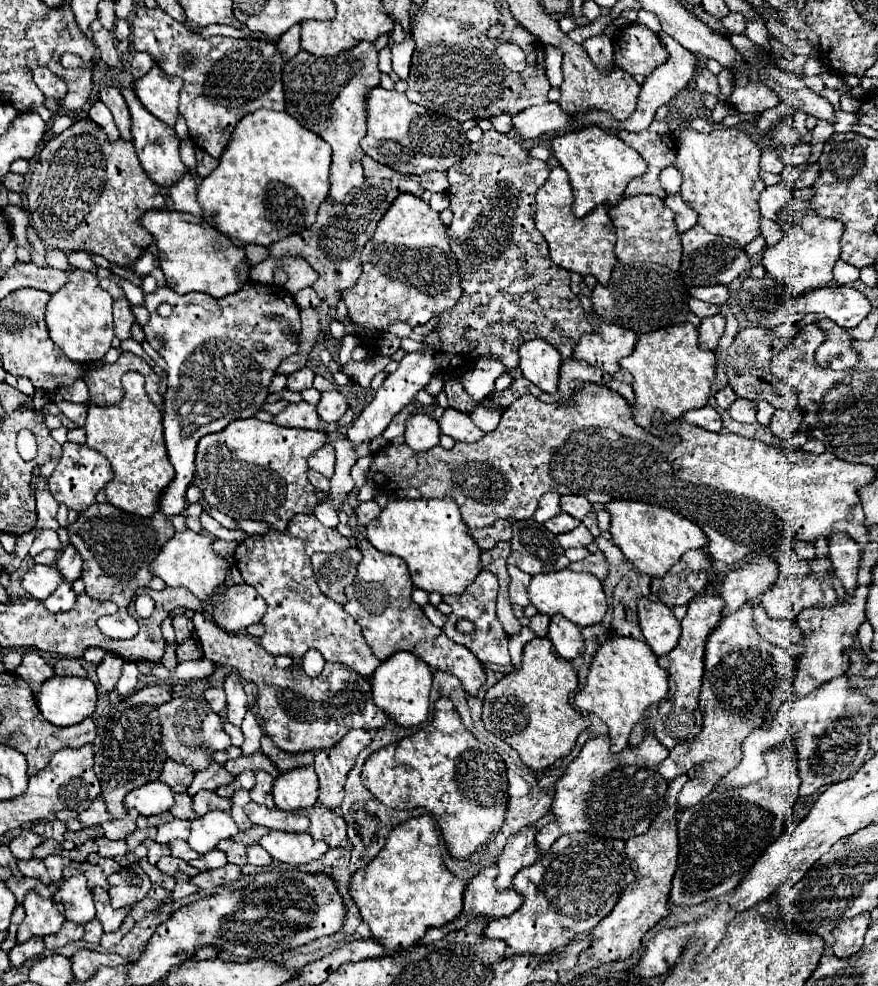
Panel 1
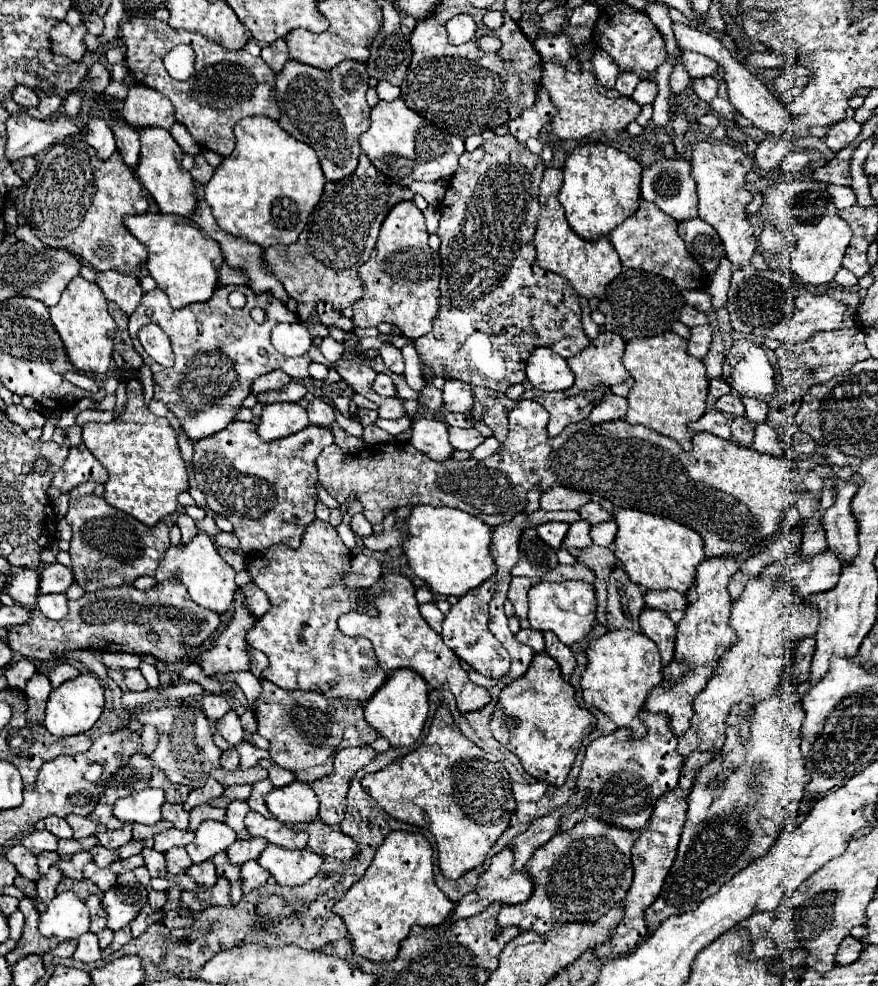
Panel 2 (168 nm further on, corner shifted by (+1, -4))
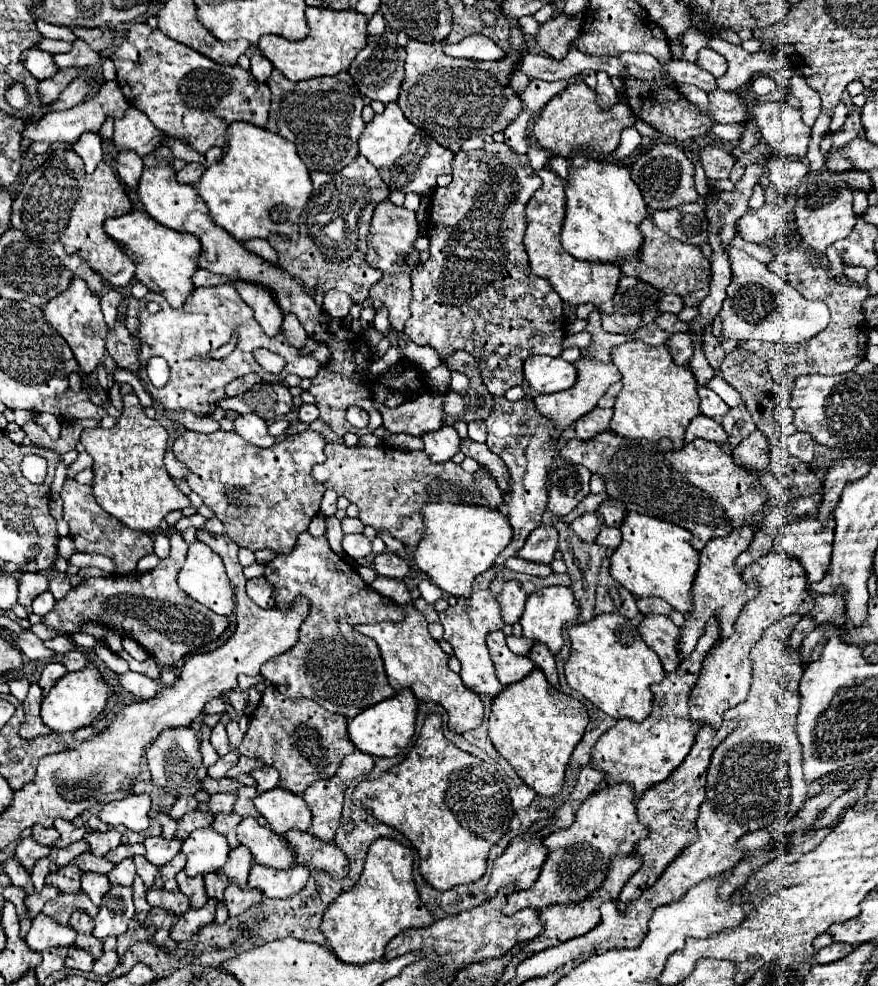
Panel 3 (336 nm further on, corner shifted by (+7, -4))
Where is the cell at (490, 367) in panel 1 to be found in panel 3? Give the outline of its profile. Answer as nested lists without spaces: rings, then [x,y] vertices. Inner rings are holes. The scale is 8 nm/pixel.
[[[421,394],[413,400],[405,400],[397,408],[387,408],[375,400],[373,403],[381,412],[383,428],[391,434],[423,436],[441,428],[441,416],[443,416],[441,394]]]

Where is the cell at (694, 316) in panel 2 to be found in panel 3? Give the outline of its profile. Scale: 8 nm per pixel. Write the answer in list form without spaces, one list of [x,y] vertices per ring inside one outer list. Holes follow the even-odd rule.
[[[659,314],[657,320],[655,320],[655,324],[657,324],[661,330],[669,332],[669,334],[673,334],[673,332],[687,332],[687,330],[689,330],[689,324],[681,322],[675,314]]]

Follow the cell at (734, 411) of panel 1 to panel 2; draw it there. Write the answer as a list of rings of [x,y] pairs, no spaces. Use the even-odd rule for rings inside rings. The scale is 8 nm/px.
[[[731,392],[731,394],[723,396],[723,398],[719,398],[715,402],[715,408],[719,412],[727,412],[727,414],[735,414],[735,416],[745,416],[745,406],[743,406],[743,402],[741,402],[737,392]]]

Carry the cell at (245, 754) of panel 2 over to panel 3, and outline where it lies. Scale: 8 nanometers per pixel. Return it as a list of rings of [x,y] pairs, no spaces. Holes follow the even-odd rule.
[[[241,756],[241,758],[239,758],[239,764],[237,764],[235,768],[231,768],[231,770],[227,772],[227,776],[229,776],[229,778],[237,778],[237,776],[241,776],[241,774],[249,774],[251,770],[261,768],[261,766],[263,766],[263,762],[261,762],[261,760]]]

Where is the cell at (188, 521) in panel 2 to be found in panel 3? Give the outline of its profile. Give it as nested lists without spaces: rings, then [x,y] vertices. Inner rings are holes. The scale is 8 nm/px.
[[[171,532],[171,554],[161,560],[155,570],[145,574],[131,572],[125,576],[113,574],[105,578],[85,578],[75,590],[69,590],[69,594],[55,604],[53,612],[49,612],[43,622],[49,628],[73,634],[79,630],[83,620],[95,620],[103,626],[119,630],[121,634],[133,636],[155,660],[173,666],[183,656],[215,642],[229,626],[225,616],[219,616],[203,604],[191,600],[191,596],[177,586],[177,574],[185,562],[185,556],[187,544],[181,532]]]

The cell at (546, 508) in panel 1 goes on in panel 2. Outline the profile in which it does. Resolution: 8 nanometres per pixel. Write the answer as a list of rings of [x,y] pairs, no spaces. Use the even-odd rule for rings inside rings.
[[[555,486],[541,496],[541,508],[547,512],[551,512],[551,510],[579,510],[589,500],[591,500],[591,496],[587,496],[585,492],[575,492],[575,490],[563,488],[563,486]]]

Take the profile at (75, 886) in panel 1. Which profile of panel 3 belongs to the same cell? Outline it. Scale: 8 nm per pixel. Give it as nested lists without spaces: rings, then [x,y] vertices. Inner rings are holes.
[[[37,914],[37,918],[31,924],[31,930],[25,936],[27,946],[33,952],[43,952],[51,946],[71,946],[73,940],[75,940],[73,928],[53,924],[49,916],[41,916],[41,914]]]

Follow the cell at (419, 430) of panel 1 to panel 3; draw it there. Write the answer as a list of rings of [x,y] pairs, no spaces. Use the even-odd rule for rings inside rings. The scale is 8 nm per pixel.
[[[441,426],[437,432],[425,434],[423,444],[425,444],[425,454],[439,464],[451,460],[459,452],[461,438],[453,426]]]

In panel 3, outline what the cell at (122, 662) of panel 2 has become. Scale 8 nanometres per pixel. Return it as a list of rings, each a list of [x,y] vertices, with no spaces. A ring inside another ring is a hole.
[[[71,650],[71,652],[67,652],[67,654],[63,656],[63,666],[65,666],[69,672],[83,668],[87,662],[89,662],[89,660],[85,658],[83,652],[75,652],[75,650]]]

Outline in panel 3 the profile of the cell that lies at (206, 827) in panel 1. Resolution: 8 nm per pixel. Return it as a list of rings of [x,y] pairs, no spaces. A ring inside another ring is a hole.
[[[213,828],[195,830],[181,846],[181,852],[187,856],[185,874],[191,876],[205,876],[209,872],[217,872],[229,854],[229,846],[225,836],[213,832]]]

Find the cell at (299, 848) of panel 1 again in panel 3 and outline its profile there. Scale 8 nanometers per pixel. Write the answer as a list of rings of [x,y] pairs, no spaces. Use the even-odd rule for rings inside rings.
[[[253,864],[249,874],[249,886],[265,894],[273,900],[285,900],[301,892],[307,884],[309,870],[297,868],[297,864],[289,870],[273,872],[273,868],[261,868],[261,864]]]

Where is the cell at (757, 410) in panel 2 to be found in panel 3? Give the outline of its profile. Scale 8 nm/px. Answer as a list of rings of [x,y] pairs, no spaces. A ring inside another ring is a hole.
[[[713,376],[713,380],[709,380],[707,386],[709,386],[709,388],[727,404],[727,406],[743,404],[743,402],[741,402],[741,394],[739,394],[735,388],[731,388],[721,376]]]

